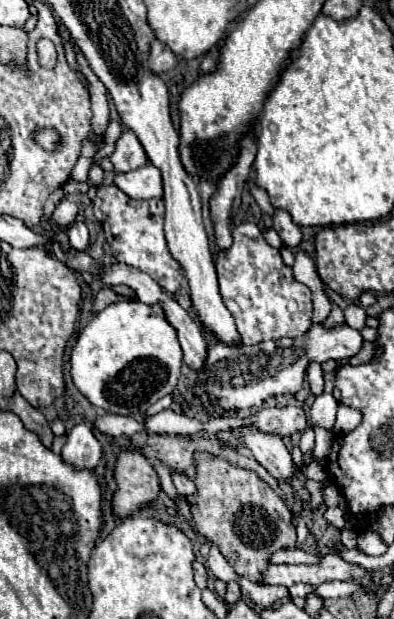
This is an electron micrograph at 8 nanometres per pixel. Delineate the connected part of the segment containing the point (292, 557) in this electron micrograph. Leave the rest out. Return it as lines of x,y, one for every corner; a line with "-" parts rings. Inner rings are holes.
279,550
273,554
275,564
317,564
321,562
319,554
311,554
307,550

